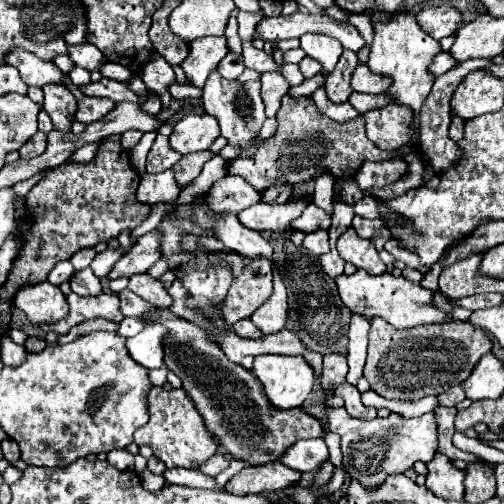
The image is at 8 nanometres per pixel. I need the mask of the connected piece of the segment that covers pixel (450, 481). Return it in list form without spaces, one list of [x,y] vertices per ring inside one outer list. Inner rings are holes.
[[[436,450],[434,458],[426,462],[426,488],[442,500],[464,500],[464,476],[466,470],[460,470],[452,464],[448,456]]]

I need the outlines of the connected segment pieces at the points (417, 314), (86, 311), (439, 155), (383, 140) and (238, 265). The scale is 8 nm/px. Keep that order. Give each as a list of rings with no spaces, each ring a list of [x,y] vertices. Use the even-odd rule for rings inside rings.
[[[356,270],[350,276],[346,276],[346,274],[338,276],[336,286],[338,286],[338,294],[340,294],[344,306],[350,312],[354,312],[366,320],[384,318],[394,328],[410,328],[410,326],[450,320],[450,316],[446,316],[440,308],[434,308],[434,302],[432,302],[434,292],[422,288],[416,282],[406,280],[404,276],[392,276],[388,272],[380,274],[380,276],[372,276],[366,270]]]
[[[70,292],[66,296],[70,312],[66,318],[56,320],[52,324],[42,324],[40,328],[44,332],[58,332],[58,334],[66,334],[72,326],[90,320],[90,318],[106,318],[112,320],[116,324],[122,322],[122,312],[120,312],[120,300],[116,294],[98,294],[98,296],[78,296],[74,292]]]
[[[490,60],[458,62],[452,70],[448,70],[448,74],[444,74],[442,78],[436,78],[436,80],[434,80],[432,92],[428,94],[426,102],[422,104],[422,110],[420,110],[420,142],[422,142],[422,154],[432,162],[436,174],[446,172],[446,170],[460,158],[460,148],[458,148],[458,144],[448,138],[448,126],[450,126],[450,96],[454,94],[456,86],[460,84],[460,80],[462,80],[466,74],[470,74],[470,72],[474,72],[474,70],[478,70],[478,68],[490,66],[490,64],[492,64]]]
[[[388,104],[364,114],[366,134],[380,150],[398,150],[412,140],[414,112],[400,104]]]
[[[216,252],[218,258],[230,260],[234,266],[234,280],[220,308],[224,320],[232,326],[242,318],[250,318],[272,294],[272,264],[266,258],[250,260],[236,252]]]

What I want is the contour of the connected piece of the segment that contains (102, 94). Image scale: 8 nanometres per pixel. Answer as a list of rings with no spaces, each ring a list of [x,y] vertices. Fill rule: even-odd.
[[[102,78],[100,82],[90,82],[80,86],[80,92],[84,92],[86,96],[96,96],[96,98],[110,98],[112,102],[122,102],[122,100],[130,100],[136,102],[138,96],[134,92],[128,90],[126,84],[116,82],[116,80],[108,80]]]

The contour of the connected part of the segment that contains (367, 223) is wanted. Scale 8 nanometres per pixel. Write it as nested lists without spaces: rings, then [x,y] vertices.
[[[356,216],[356,218],[352,220],[352,226],[354,226],[354,230],[356,230],[362,238],[368,238],[370,242],[374,242],[374,246],[376,246],[378,252],[380,252],[380,250],[384,248],[384,244],[390,240],[390,230],[386,230],[380,220],[368,220],[368,218]]]

